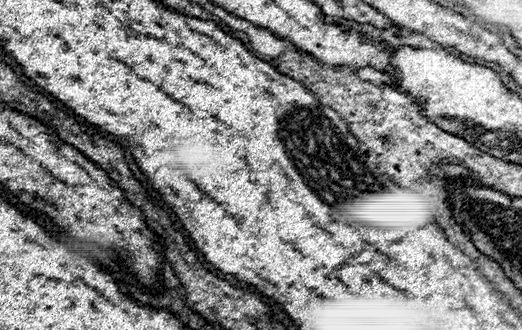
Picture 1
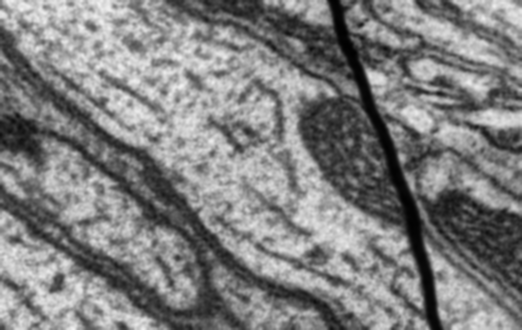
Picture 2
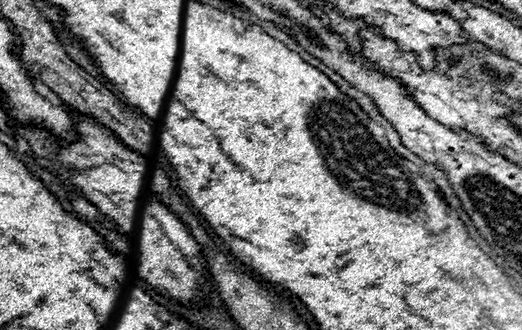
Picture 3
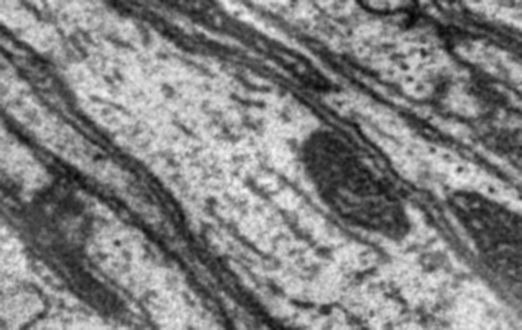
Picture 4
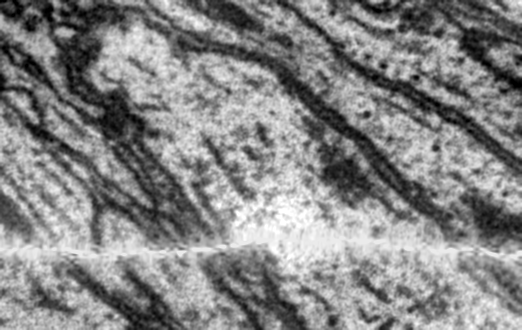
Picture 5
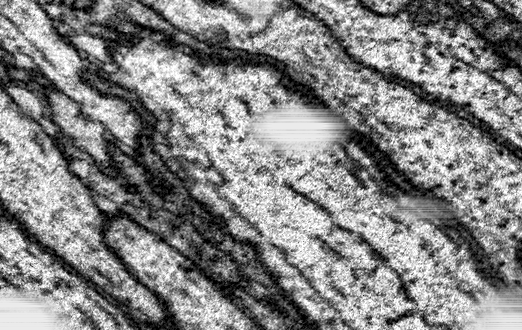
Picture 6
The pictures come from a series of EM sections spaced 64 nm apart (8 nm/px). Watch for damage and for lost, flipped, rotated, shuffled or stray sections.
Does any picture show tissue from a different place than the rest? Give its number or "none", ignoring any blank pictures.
none

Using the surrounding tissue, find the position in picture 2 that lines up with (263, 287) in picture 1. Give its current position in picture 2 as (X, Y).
(305, 286)

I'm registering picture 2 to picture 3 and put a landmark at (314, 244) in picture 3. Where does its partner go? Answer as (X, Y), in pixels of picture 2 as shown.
(334, 257)

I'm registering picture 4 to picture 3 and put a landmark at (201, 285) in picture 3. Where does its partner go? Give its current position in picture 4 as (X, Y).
(208, 326)

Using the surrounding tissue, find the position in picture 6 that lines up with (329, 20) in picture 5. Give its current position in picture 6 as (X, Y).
(334, 18)

